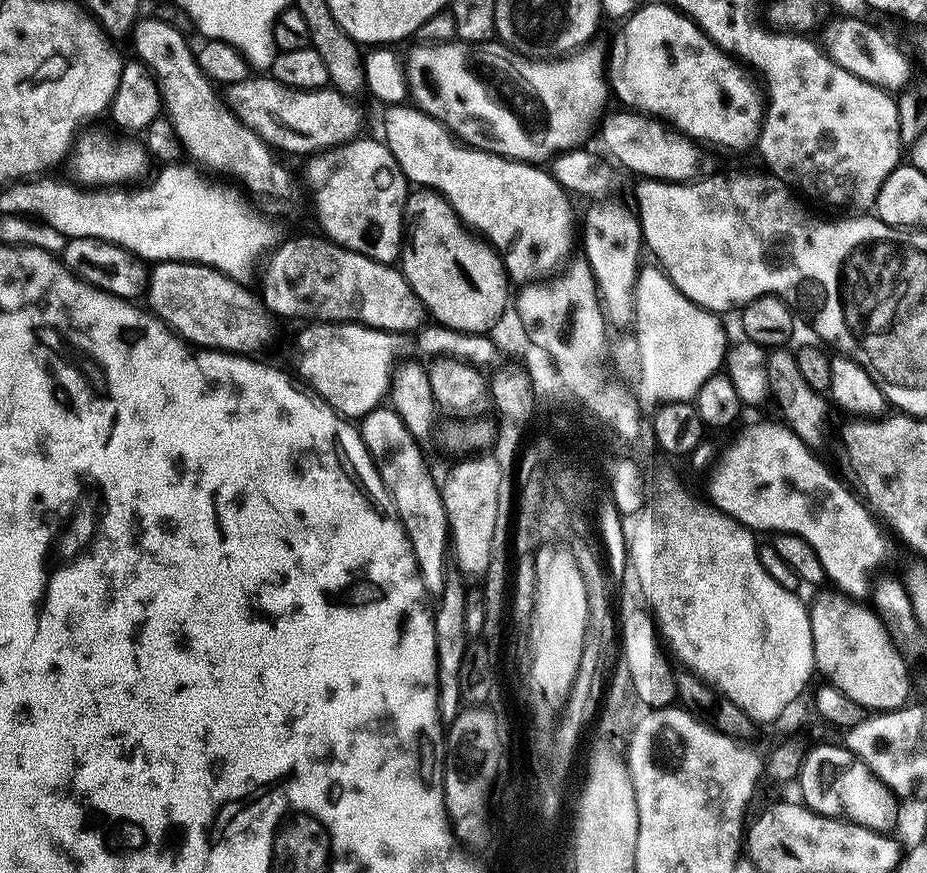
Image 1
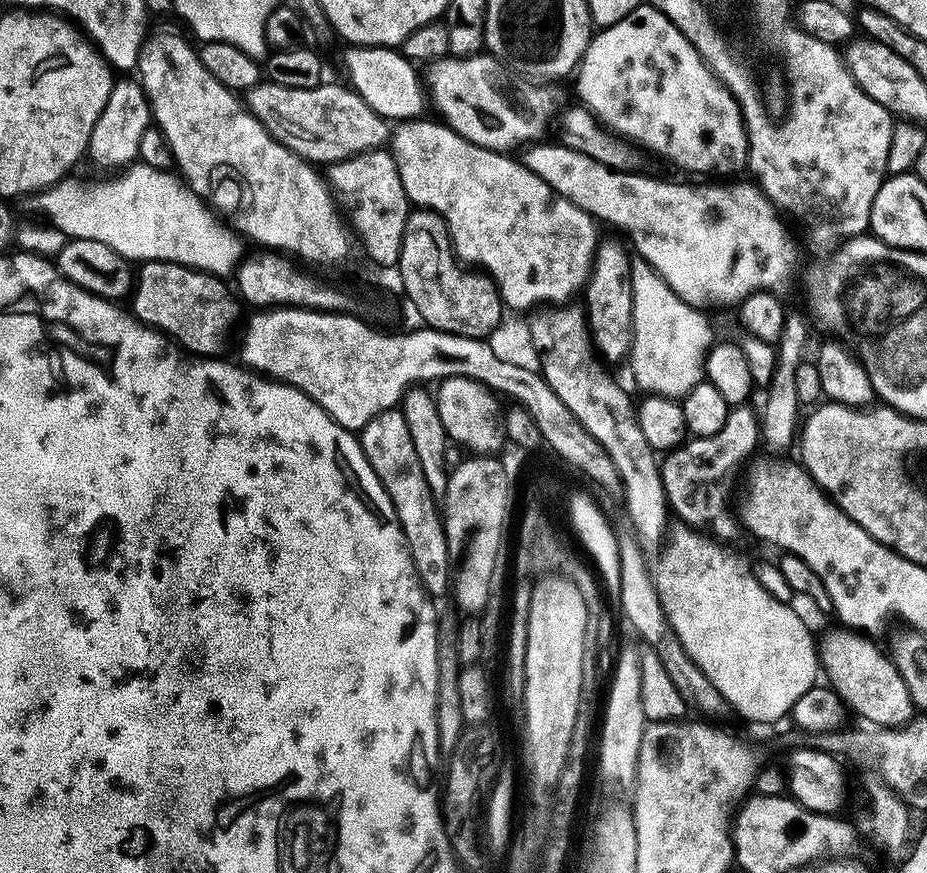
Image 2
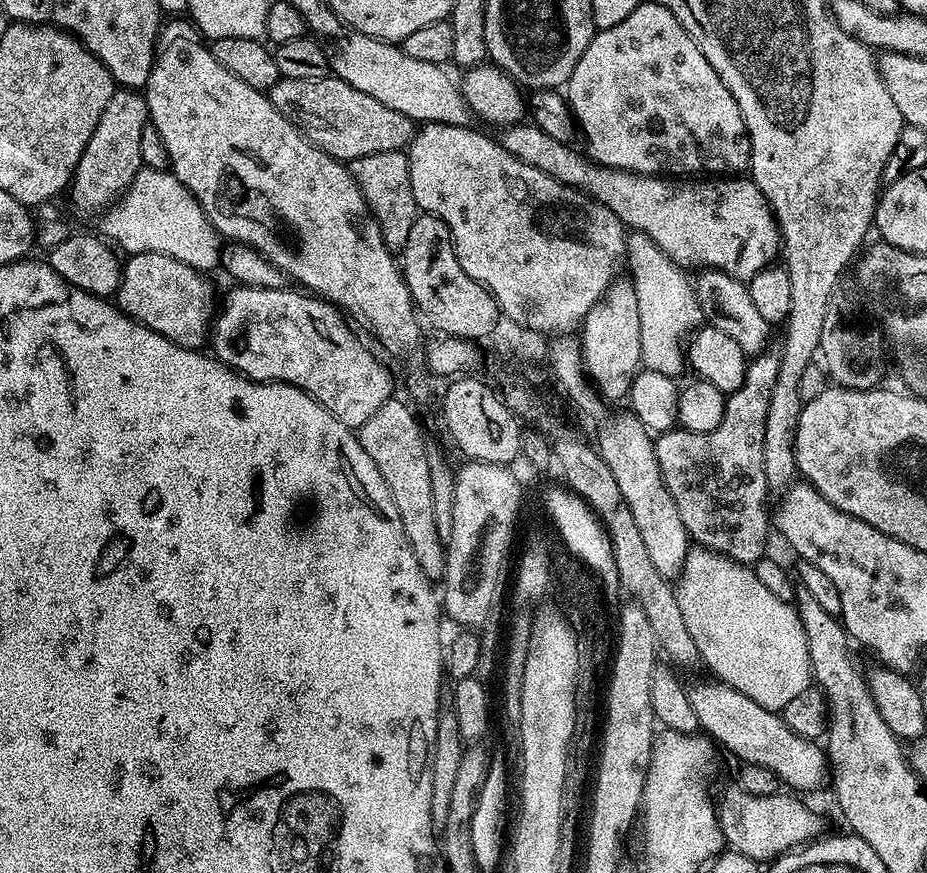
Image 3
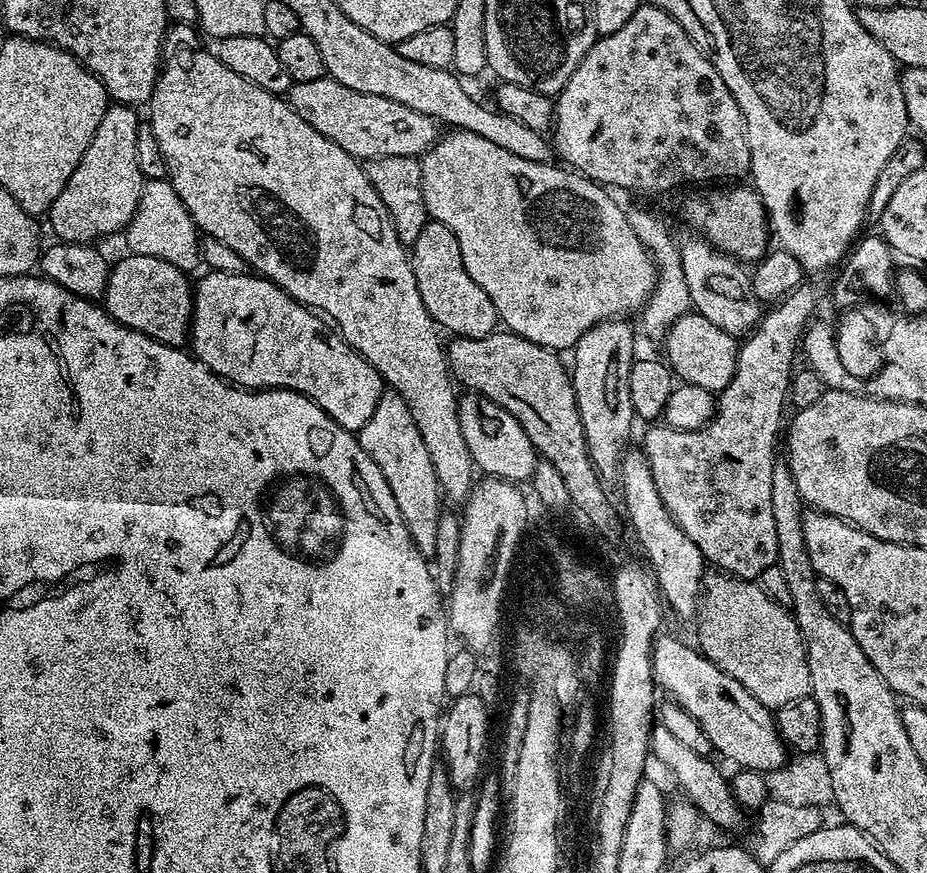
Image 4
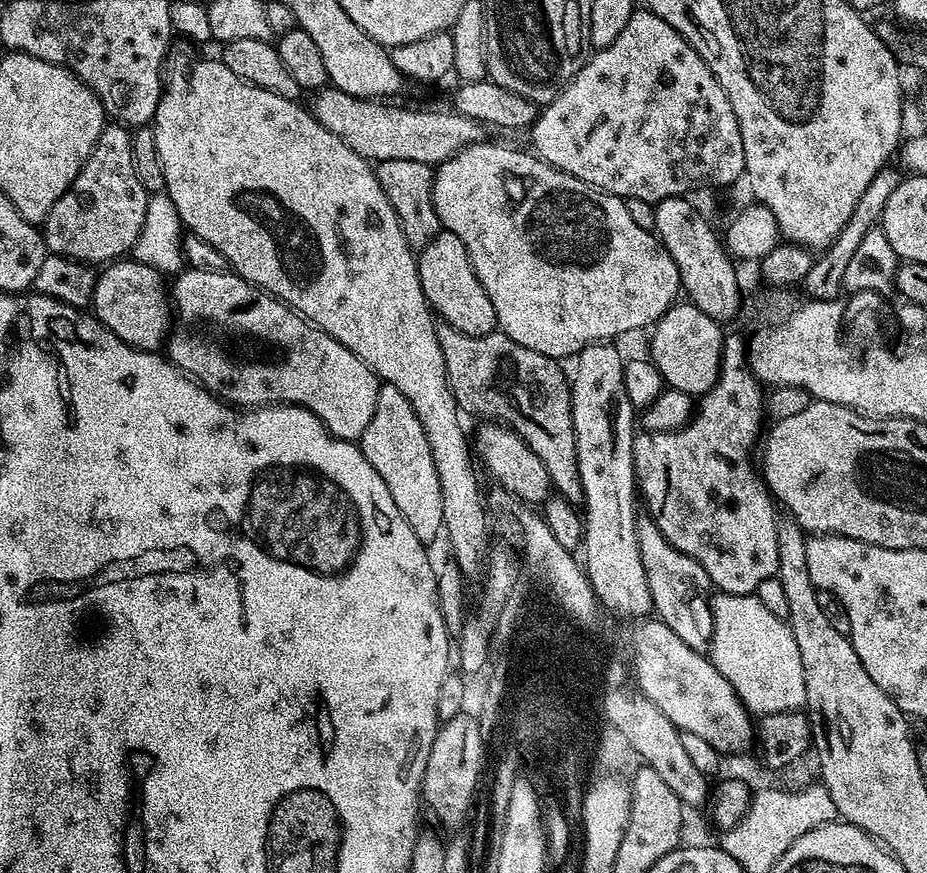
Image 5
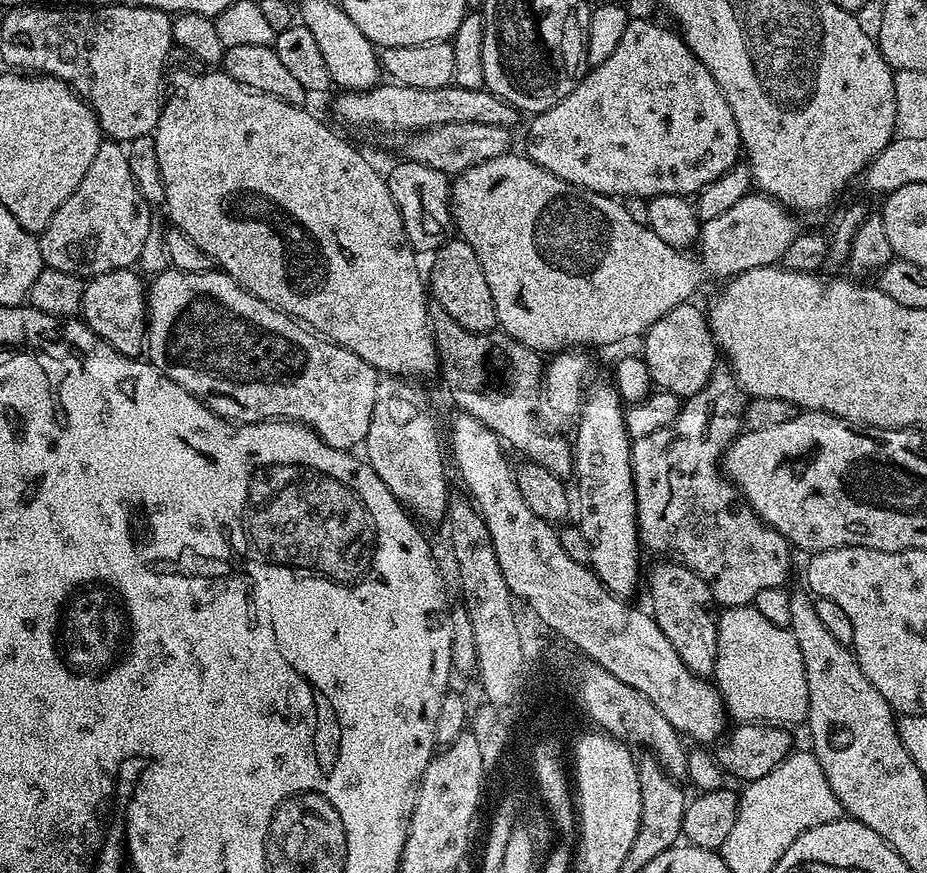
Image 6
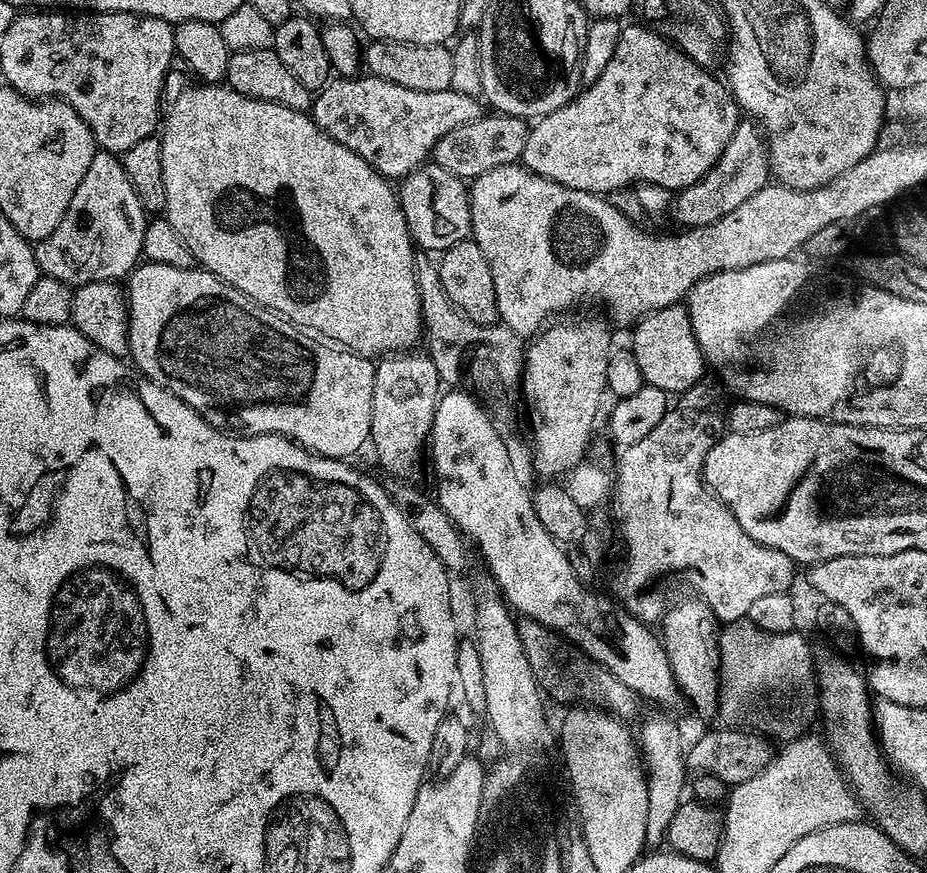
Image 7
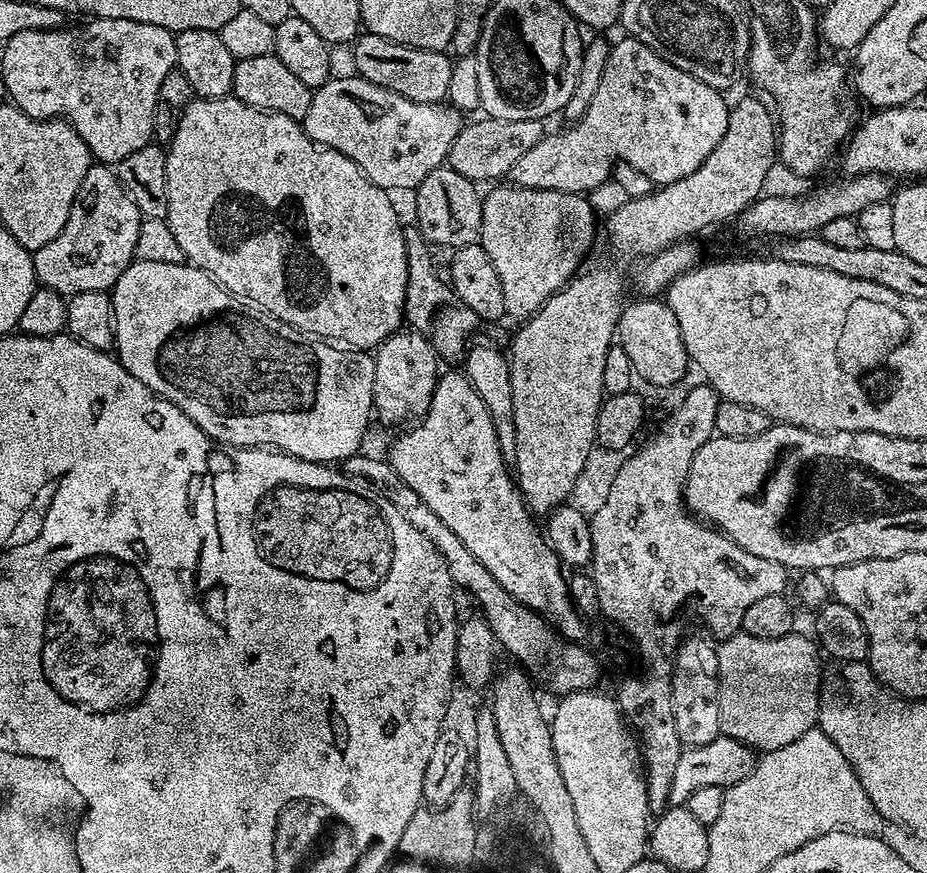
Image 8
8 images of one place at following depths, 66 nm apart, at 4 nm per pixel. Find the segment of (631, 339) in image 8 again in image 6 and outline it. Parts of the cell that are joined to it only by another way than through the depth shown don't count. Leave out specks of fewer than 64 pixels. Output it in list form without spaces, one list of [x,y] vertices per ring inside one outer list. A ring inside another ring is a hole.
[[[695,303],[680,304],[670,310],[654,326],[650,326],[642,337],[642,355],[650,370],[653,385],[661,392],[669,392],[681,398],[698,394],[718,367],[718,349],[708,329],[708,318],[703,311],[695,308]]]

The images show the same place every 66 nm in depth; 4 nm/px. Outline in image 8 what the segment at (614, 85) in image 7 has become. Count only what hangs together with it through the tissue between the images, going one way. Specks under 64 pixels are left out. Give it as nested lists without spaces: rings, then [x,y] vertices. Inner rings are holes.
[[[630,35],[623,39],[609,47],[602,82],[598,82],[594,102],[590,102],[586,114],[582,114],[580,120],[571,121],[565,132],[556,132],[553,136],[552,133],[545,134],[526,150],[526,154],[522,154],[522,158],[518,158],[518,162],[514,162],[510,180],[515,187],[589,194],[610,180],[617,161],[629,163],[646,174],[656,186],[663,186],[694,174],[694,170],[710,158],[710,152],[718,142],[722,142],[730,111],[729,101],[724,101],[725,93],[714,86],[706,86],[706,82],[694,78],[694,74],[686,74],[686,70],[678,70],[678,66],[654,54],[654,50],[642,41]]]

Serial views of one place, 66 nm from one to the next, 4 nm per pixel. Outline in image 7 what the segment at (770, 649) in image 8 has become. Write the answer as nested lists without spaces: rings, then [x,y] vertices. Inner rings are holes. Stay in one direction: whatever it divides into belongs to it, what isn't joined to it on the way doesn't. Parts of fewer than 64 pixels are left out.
[[[737,622],[729,624],[720,632],[720,706],[719,715],[725,716],[727,723],[739,726],[745,730],[755,730],[761,734],[773,734],[772,732],[785,732],[785,737],[795,738],[805,735],[809,731],[808,723],[818,716],[818,693],[816,691],[816,665],[814,663],[814,650],[799,636],[799,631],[793,630],[786,633],[768,633],[757,625],[749,622]]]

